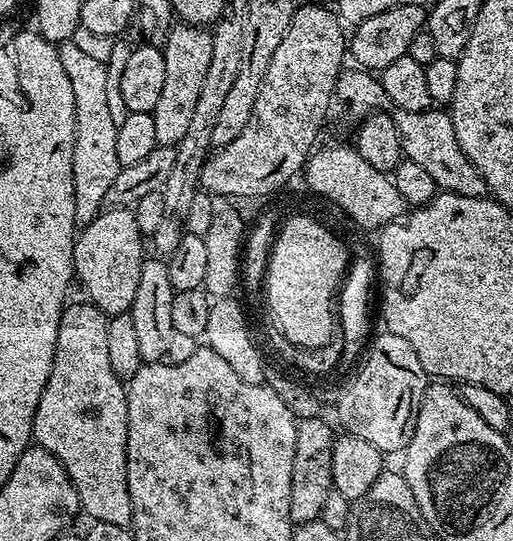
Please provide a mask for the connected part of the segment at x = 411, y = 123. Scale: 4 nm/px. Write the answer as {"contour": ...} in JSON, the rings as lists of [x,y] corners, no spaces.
{"contour":[[[440,107],[426,111],[399,111],[395,119],[404,157],[426,167],[427,173],[434,178],[437,190],[467,197],[489,196],[486,179],[482,179],[482,175],[472,166],[472,160],[465,155],[462,147],[458,147],[458,135],[454,135],[451,112]]]}

